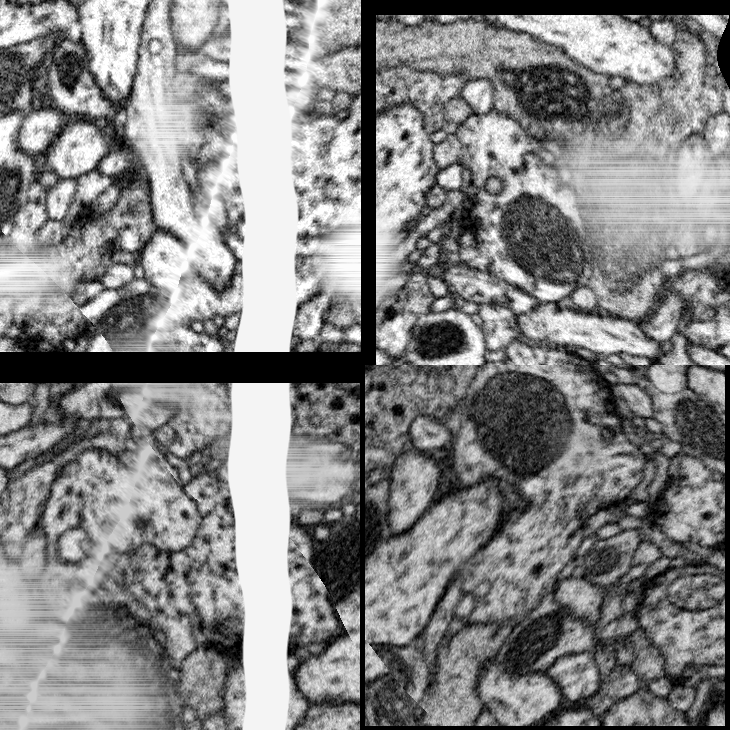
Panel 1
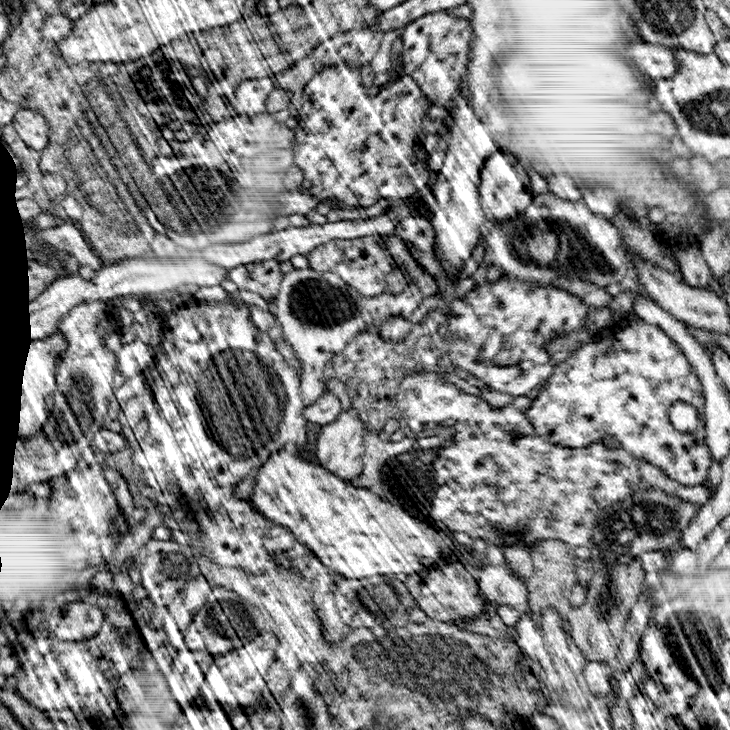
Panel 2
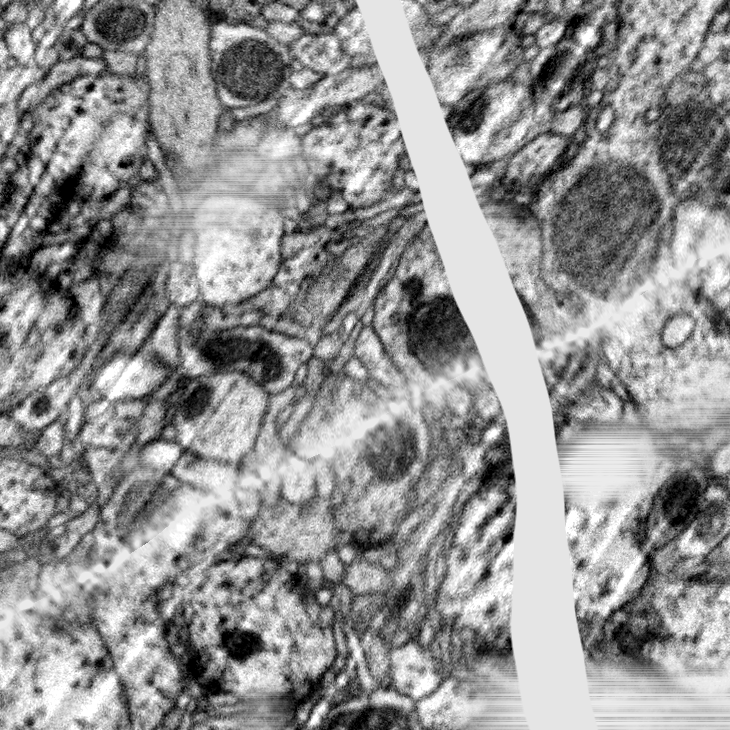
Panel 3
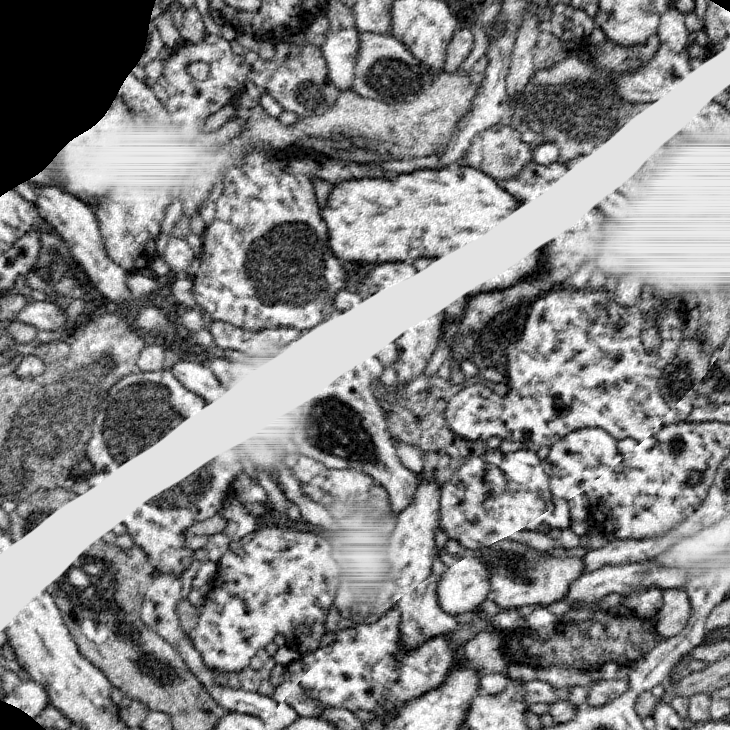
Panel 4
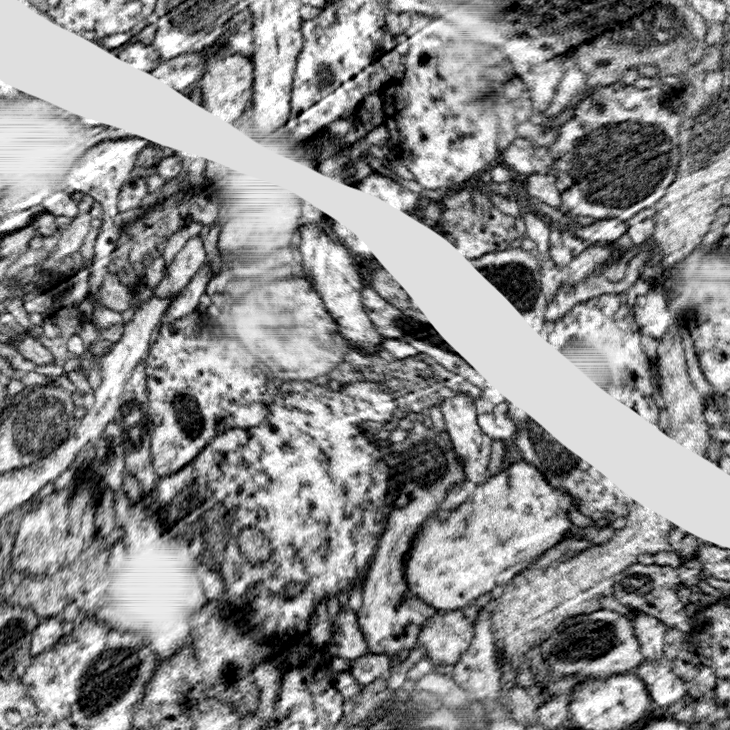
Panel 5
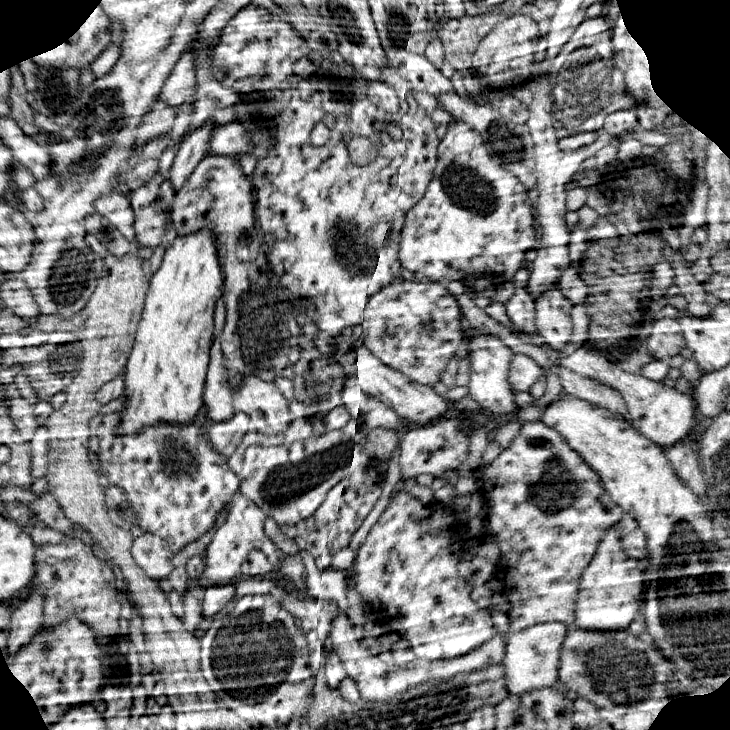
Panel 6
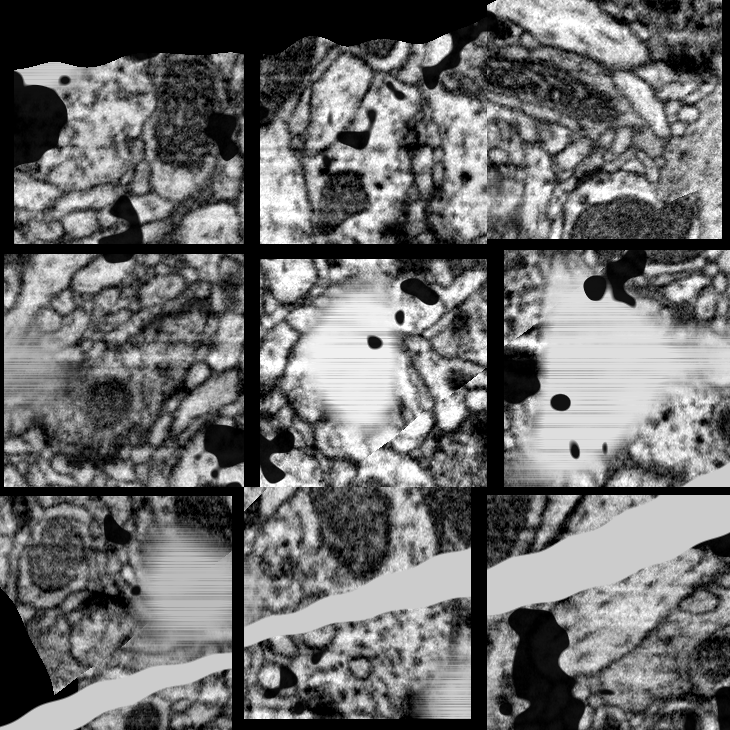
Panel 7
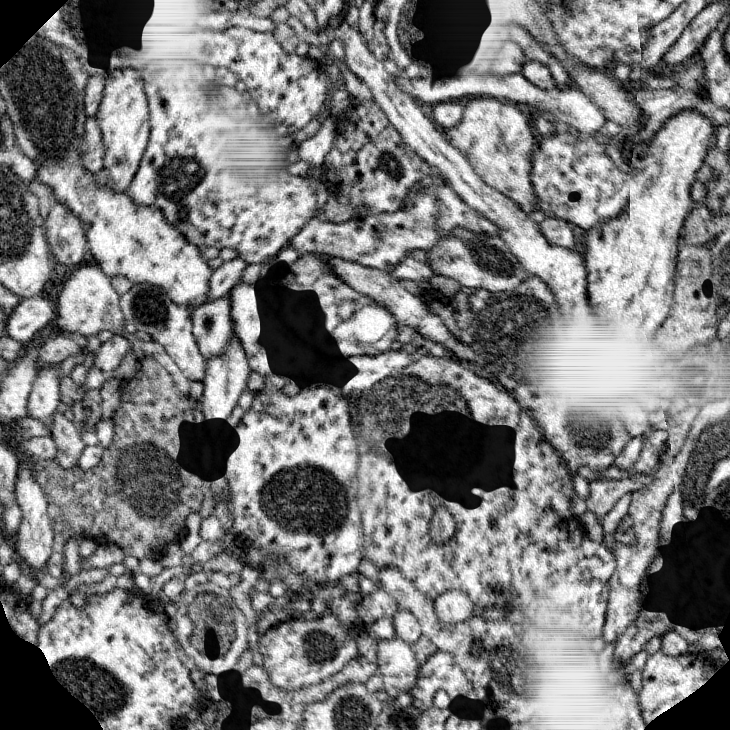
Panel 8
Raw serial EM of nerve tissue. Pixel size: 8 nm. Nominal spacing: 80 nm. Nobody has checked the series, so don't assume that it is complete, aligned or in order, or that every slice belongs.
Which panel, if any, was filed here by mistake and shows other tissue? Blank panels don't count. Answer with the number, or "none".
3

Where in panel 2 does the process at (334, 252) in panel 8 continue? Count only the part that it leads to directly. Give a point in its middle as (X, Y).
(318, 310)

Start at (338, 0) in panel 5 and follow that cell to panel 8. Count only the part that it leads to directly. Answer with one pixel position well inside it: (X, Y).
(191, 159)

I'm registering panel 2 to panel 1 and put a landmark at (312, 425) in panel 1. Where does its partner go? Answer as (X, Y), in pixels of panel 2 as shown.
(436, 358)

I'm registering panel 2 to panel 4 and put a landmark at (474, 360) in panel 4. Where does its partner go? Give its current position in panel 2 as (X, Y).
(398, 445)

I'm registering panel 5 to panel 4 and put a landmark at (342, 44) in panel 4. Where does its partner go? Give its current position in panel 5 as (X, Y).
(655, 633)

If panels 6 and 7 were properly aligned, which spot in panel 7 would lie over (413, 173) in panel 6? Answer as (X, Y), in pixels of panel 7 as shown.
(279, 537)

